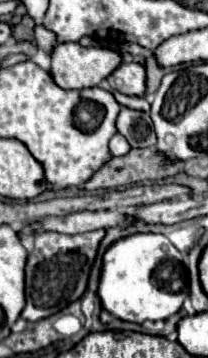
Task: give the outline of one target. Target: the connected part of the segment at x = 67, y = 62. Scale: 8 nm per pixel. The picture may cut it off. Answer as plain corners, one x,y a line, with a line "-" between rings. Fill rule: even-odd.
65,42
51,50
49,72
53,82
65,90
89,88
105,80
119,64
121,58
113,50
83,48
77,42

